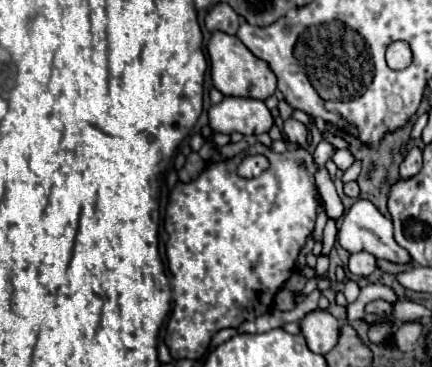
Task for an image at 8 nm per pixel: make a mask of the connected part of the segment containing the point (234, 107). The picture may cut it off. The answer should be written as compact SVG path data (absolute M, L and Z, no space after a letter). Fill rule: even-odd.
M225 97L219 105L213 105L209 109L209 123L213 131L239 131L249 137L269 133L269 129L273 127L273 117L263 101L249 97Z

